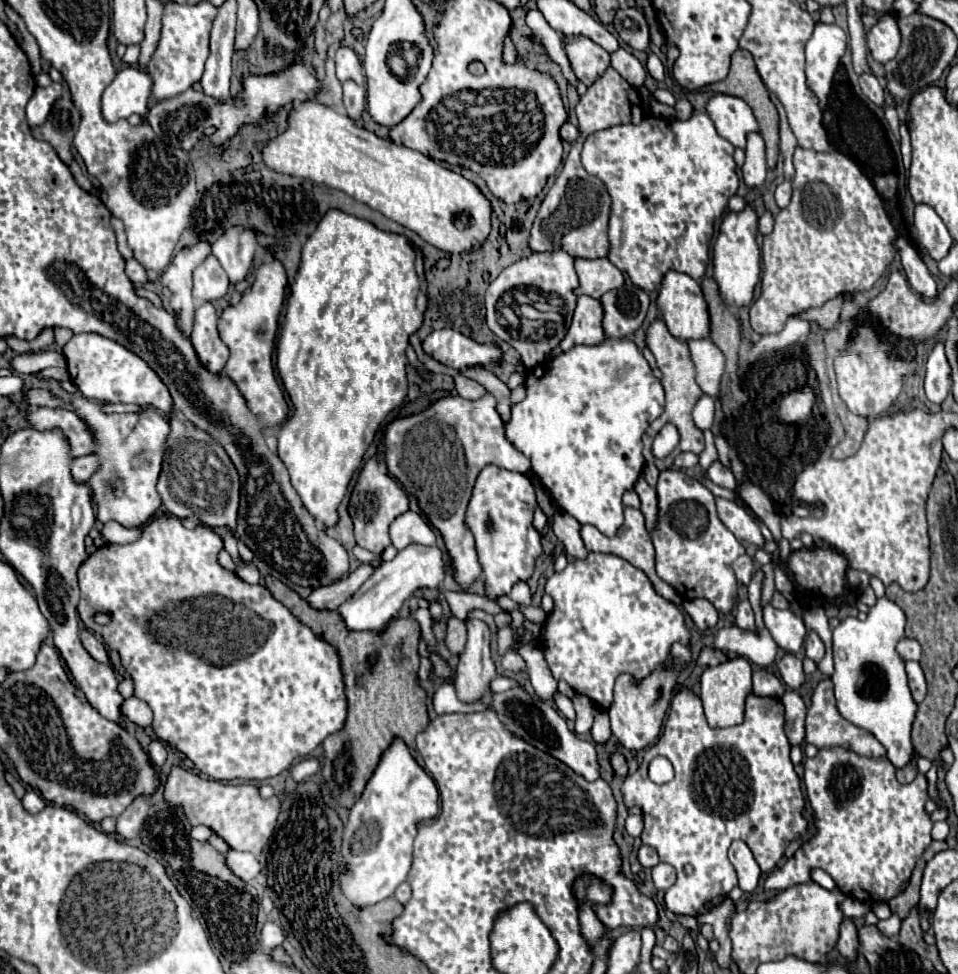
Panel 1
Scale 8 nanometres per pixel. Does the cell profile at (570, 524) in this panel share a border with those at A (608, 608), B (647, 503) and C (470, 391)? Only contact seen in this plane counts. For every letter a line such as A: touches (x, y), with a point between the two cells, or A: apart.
A: touches (581, 559)
B: apart
C: apart

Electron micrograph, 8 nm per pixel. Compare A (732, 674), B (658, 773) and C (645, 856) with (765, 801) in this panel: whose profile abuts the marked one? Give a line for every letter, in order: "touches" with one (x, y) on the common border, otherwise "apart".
A: touches (721, 727)
B: touches (670, 763)
C: touches (654, 849)

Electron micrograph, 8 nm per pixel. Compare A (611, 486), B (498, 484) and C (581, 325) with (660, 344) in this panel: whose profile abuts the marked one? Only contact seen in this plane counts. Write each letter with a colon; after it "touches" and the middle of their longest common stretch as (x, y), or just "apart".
A: touches (665, 398)
B: apart
C: apart

